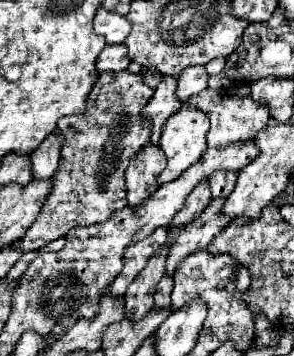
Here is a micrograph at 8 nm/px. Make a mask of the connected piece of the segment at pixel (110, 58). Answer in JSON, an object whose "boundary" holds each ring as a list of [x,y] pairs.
{"boundary":[[[106,45],[104,51],[98,55],[96,59],[96,69],[98,73],[102,71],[124,71],[128,69],[128,53],[126,53],[126,45]]]}

